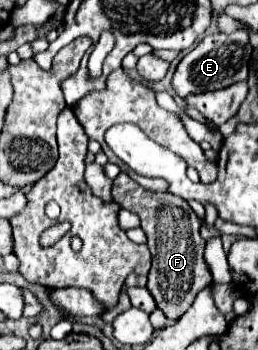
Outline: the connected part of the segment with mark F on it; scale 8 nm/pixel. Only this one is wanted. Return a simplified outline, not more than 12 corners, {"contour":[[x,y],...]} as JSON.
{"contour":[[120,172],[114,200],[140,214],[146,288],[168,320],[212,284],[202,222],[170,192]]}

